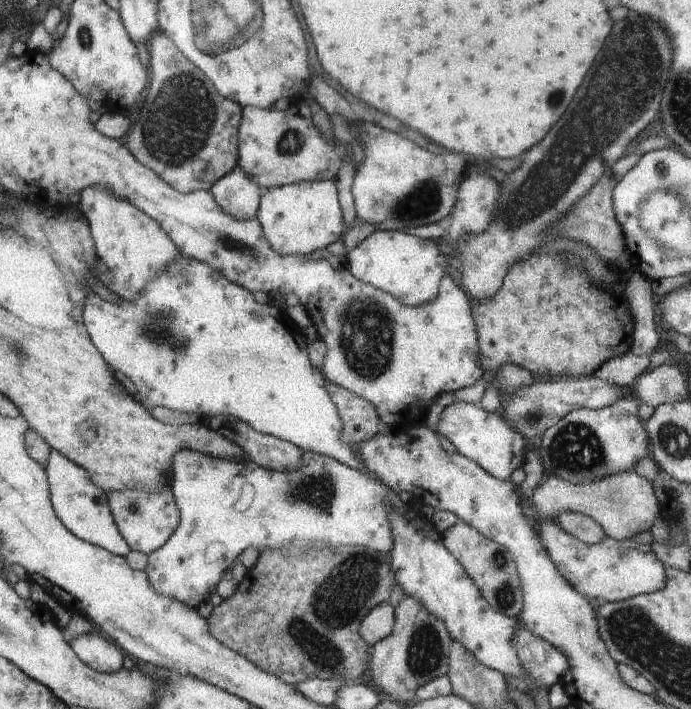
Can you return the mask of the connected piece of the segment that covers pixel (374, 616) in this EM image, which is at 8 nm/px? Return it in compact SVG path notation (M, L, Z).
M389 603L375 606L363 619L359 626L360 636L370 645L388 638L395 623L395 608Z

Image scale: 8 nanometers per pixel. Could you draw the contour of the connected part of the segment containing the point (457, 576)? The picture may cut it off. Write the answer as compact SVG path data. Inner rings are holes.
M389 513L393 549L389 555L389 563L395 576L395 582L399 583L406 597L412 597L430 614L444 622L452 641L460 643L474 658L480 661L486 668L500 672L506 677L524 679L528 676L522 668L515 646L512 646L512 636L520 627L518 619L507 617L504 613L496 612L488 601L481 595L474 581L466 574L464 567L448 552L443 545L440 534L426 520L415 515L412 519L403 519L396 513Z

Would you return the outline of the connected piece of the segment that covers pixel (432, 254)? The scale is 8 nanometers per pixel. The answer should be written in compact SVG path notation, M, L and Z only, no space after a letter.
M406 230L373 232L345 257L345 266L354 278L395 296L405 305L411 307L434 300L438 294L441 280L446 273L446 259L444 254L440 253L434 239L422 239L416 235L408 234Z

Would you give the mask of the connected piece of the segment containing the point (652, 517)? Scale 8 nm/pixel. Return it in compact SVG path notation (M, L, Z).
M634 470L624 471L588 484L573 485L557 476L544 476L530 493L528 502L542 514L556 515L559 512L582 513L593 518L615 541L625 541L638 533L650 531L660 514L657 498L650 481L639 476Z

